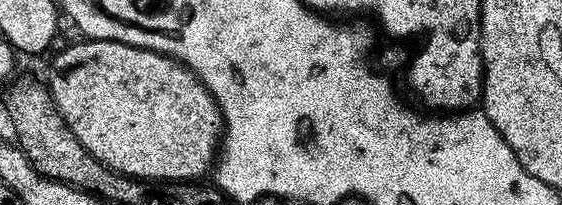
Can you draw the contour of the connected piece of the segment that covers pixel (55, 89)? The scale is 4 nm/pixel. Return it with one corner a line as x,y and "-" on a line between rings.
84,38
79,45
56,52
50,58
52,60
49,87
57,110
65,118
69,130
73,130
73,134
79,139
81,146
85,150
89,150
89,154
93,154
93,158
100,160
106,168
120,172
122,176
131,176
135,180
144,182
195,182
200,179
198,176
203,176
206,172
208,175
212,171
223,139
223,115
217,102
211,97
209,89
181,61
148,48
129,46
125,42
90,38

